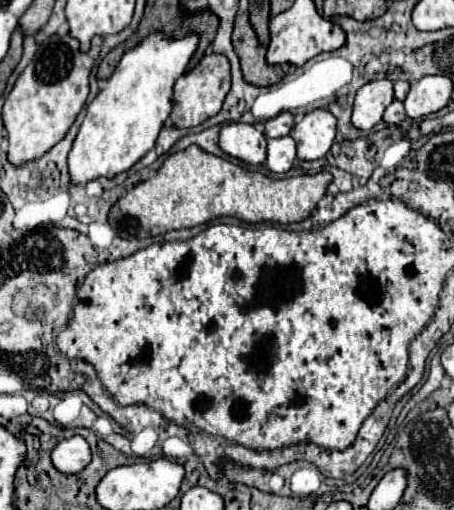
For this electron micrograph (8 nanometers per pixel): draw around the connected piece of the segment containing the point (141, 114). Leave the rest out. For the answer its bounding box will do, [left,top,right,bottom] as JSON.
[69,30,197,184]

